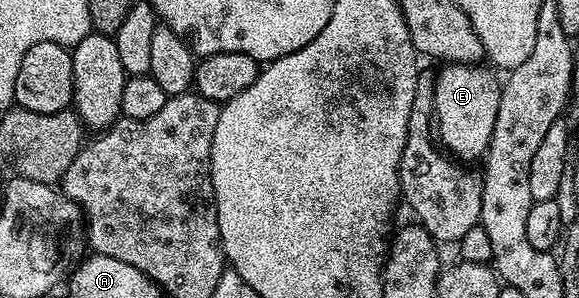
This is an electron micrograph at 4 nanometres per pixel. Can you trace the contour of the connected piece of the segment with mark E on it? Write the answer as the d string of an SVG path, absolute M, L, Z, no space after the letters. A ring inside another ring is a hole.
M445 62L441 67L440 72L435 72L432 88L434 131L439 146L460 161L483 160L494 133L494 120L498 117L501 80L496 80L497 72L491 66L480 63Z

